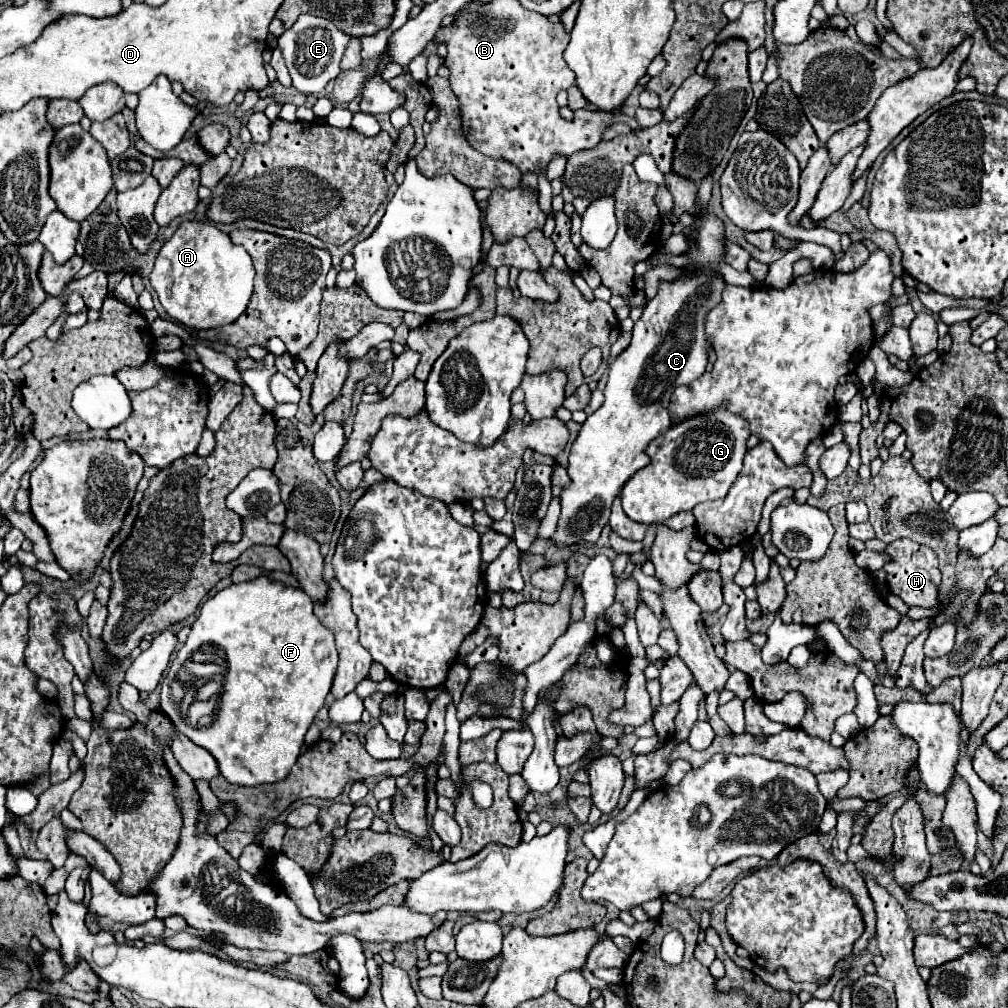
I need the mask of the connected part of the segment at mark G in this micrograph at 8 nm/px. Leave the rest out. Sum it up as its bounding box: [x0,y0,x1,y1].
[623,405,749,525]

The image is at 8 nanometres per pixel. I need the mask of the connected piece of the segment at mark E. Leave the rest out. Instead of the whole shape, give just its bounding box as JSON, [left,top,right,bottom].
[279,15,355,95]

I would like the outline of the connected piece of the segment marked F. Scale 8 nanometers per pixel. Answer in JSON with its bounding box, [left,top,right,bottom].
[161,571,339,787]

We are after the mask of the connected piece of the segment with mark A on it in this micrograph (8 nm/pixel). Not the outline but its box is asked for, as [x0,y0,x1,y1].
[149,221,255,329]

